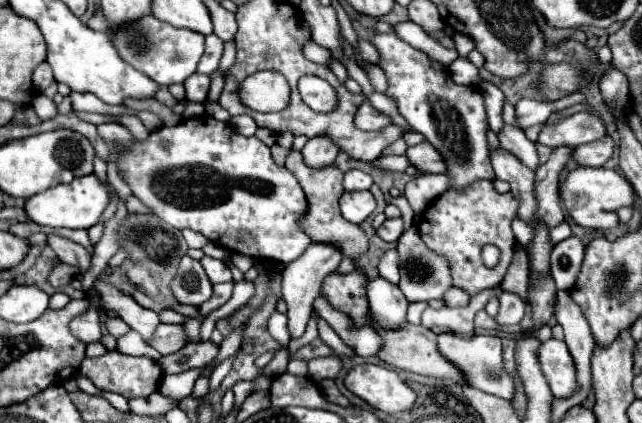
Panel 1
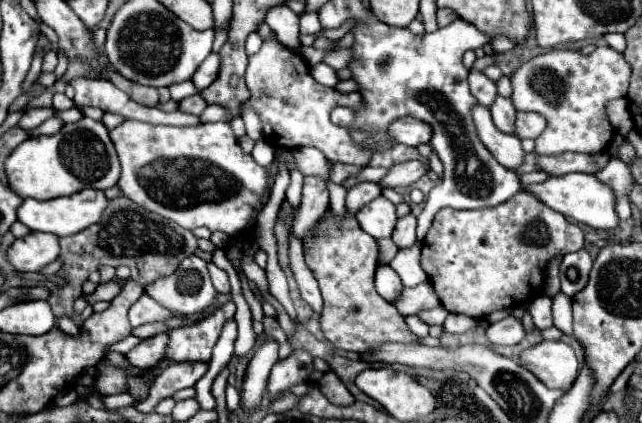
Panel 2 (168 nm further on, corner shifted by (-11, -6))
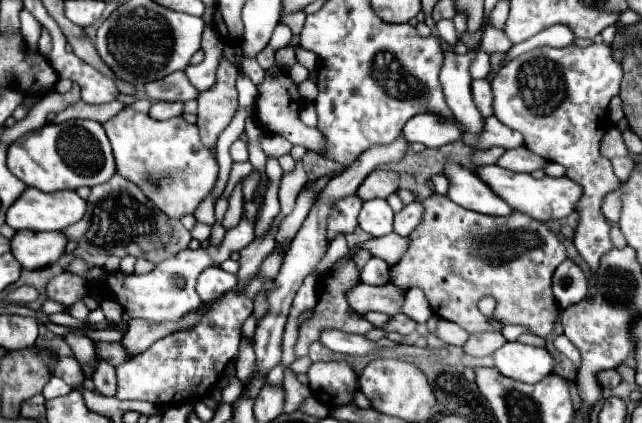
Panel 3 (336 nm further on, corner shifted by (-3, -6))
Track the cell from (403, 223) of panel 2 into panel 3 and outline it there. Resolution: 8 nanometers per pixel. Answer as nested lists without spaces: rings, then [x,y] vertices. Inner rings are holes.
[[[411,203],[407,207],[403,207],[397,215],[395,215],[395,223],[393,223],[393,231],[401,237],[407,237],[415,225],[421,221],[421,213],[423,213],[423,207],[421,203]]]

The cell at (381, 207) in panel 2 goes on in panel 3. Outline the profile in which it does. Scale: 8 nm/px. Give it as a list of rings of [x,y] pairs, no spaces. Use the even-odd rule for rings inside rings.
[[[371,199],[363,203],[359,213],[359,227],[371,237],[385,237],[393,231],[393,211],[385,199]]]

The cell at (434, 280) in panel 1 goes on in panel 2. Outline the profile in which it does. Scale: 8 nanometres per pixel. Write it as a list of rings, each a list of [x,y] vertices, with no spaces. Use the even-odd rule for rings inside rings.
[[[425,281],[417,287],[403,289],[403,293],[399,295],[399,301],[395,301],[393,305],[399,309],[399,313],[403,313],[407,317],[407,315],[417,315],[423,309],[433,309],[433,307],[441,305],[441,301],[439,301],[433,285],[429,281]]]

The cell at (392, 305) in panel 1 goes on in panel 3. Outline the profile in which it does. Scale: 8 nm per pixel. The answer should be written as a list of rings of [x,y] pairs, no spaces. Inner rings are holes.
[[[371,257],[369,263],[361,269],[361,281],[367,285],[387,285],[389,283],[389,265],[379,257]]]

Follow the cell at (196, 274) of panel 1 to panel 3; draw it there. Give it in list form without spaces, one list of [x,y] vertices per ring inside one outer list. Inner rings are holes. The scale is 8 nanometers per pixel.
[[[241,219],[239,225],[231,231],[227,231],[223,243],[215,249],[183,249],[179,251],[175,257],[155,265],[153,271],[145,273],[145,275],[125,275],[125,273],[107,273],[105,281],[99,283],[99,291],[107,297],[117,299],[123,309],[129,313],[129,317],[139,317],[139,319],[147,319],[147,321],[177,321],[179,317],[183,317],[187,311],[197,309],[201,305],[201,299],[195,291],[195,283],[197,277],[201,275],[203,269],[211,267],[211,263],[223,263],[227,259],[227,249],[235,249],[241,251],[243,247],[247,247],[251,241],[255,239],[255,229],[253,229],[253,221],[249,219]]]

